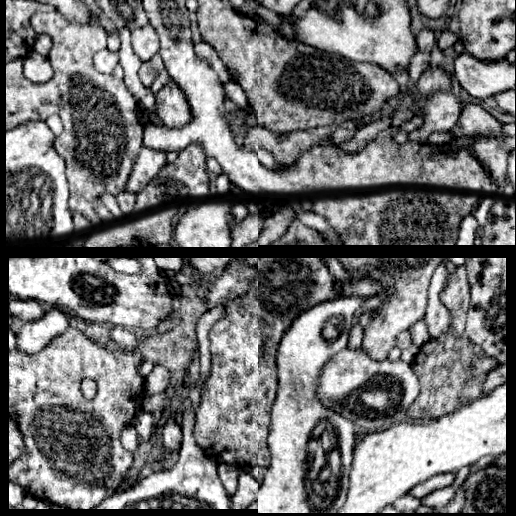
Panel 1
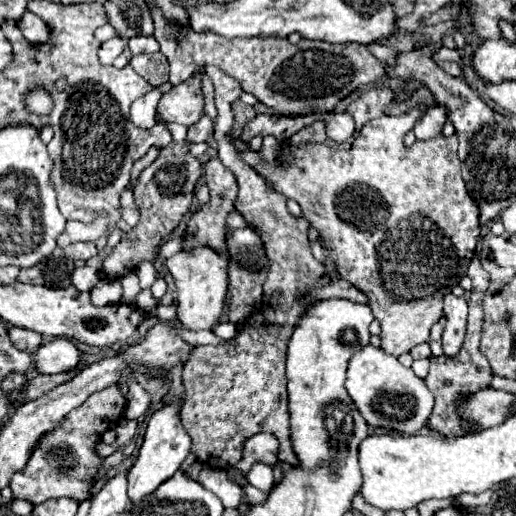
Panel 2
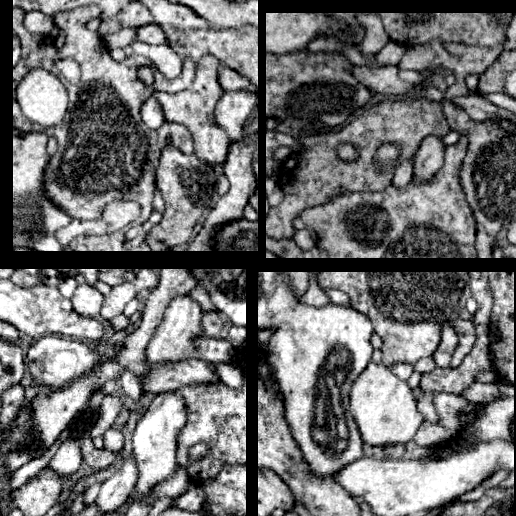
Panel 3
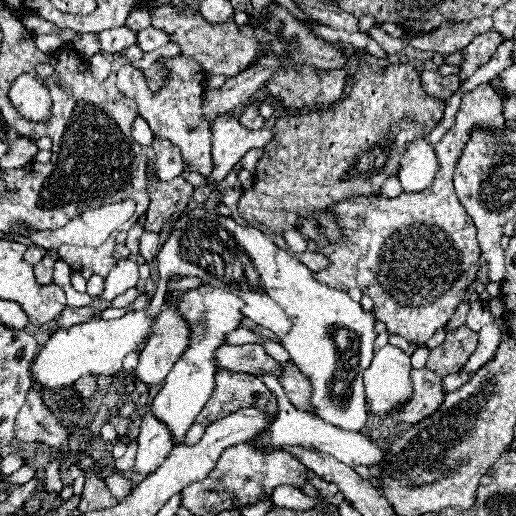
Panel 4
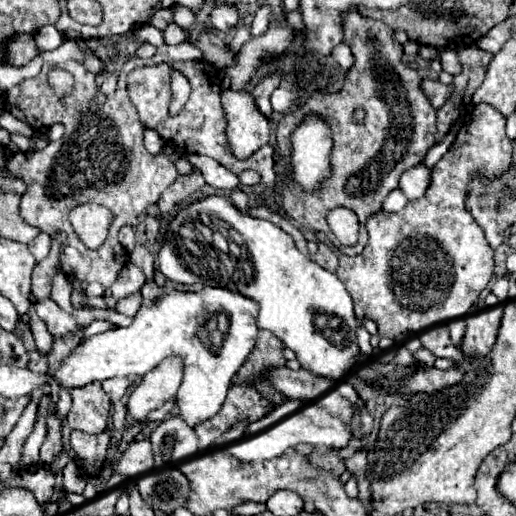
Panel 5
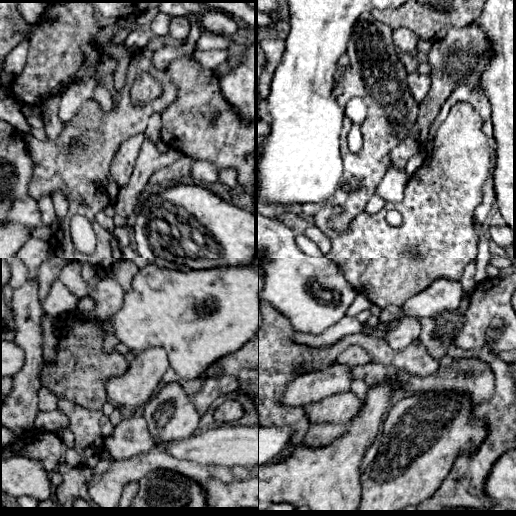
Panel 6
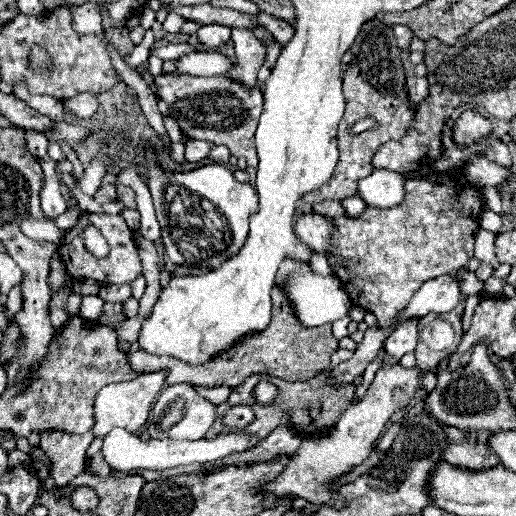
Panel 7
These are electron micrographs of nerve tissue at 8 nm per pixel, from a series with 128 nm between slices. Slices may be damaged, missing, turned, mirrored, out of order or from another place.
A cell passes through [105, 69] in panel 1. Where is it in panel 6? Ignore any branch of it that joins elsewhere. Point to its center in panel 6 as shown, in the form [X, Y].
[160, 25]

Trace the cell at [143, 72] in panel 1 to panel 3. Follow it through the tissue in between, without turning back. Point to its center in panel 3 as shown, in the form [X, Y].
[162, 56]

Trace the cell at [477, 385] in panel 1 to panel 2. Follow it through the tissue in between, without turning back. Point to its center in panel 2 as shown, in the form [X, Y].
[450, 379]

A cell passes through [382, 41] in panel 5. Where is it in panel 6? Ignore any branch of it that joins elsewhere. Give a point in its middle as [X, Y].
[373, 71]

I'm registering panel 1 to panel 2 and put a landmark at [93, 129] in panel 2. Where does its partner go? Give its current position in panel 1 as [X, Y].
[101, 133]

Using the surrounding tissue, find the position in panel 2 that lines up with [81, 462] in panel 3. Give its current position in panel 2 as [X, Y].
[90, 449]

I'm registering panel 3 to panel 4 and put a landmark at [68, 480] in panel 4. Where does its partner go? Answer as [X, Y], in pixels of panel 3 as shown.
[60, 488]

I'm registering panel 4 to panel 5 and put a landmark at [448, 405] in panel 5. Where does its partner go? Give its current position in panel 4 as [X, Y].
[454, 417]

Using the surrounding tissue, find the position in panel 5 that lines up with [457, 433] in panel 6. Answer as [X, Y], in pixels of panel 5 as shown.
[450, 437]

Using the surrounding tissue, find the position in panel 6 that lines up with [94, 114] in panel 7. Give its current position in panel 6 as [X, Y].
[87, 106]

